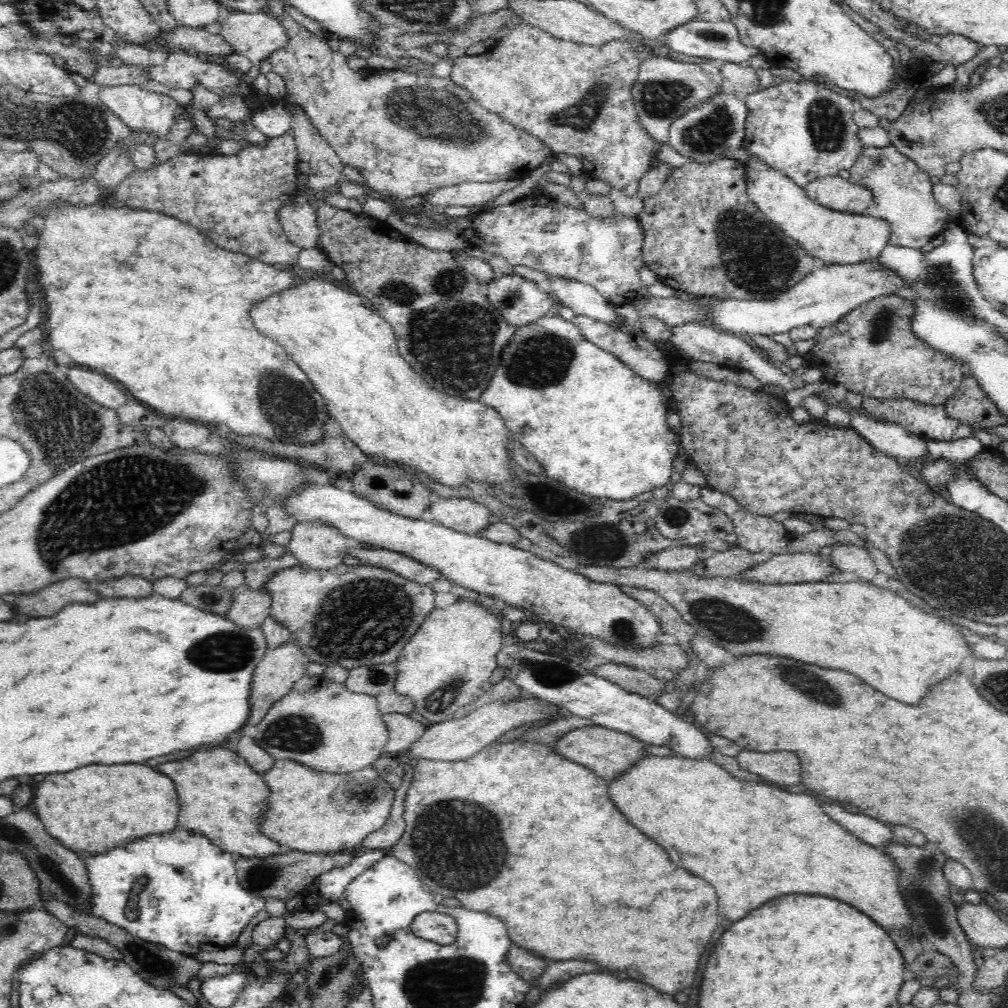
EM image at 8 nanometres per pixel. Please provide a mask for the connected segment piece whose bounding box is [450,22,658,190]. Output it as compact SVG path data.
M520 22L482 54L456 57L450 78L470 89L486 109L498 113L519 130L541 138L553 155L563 152L576 156L583 164L585 176L603 180L611 188L622 190L632 180L639 181L653 167L654 154L658 154L658 141L643 128L632 96L642 66L638 52L640 44L620 37L601 45L588 45L560 39Z

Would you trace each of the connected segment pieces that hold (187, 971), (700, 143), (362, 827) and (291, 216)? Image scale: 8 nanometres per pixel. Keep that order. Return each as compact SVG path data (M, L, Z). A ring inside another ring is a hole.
M58 899L46 900L41 908L46 909L50 914L58 917L69 928L76 928L82 935L99 937L106 940L109 944L116 946L122 954L125 955L126 964L130 965L134 972L140 973L148 983L153 985L162 985L164 988L170 988L174 991L174 984L187 988L187 980L196 972L199 971L202 962L198 961L194 956L188 956L174 950L160 950L158 946L152 942L136 937L134 934L125 931L117 925L110 924L105 920L93 918L89 914L81 914L74 912L70 905Z
M722 90L720 96L711 102L690 110L684 118L678 118L671 127L668 144L678 153L696 159L696 163L709 163L723 158L721 154L724 150L733 148L738 151L744 145L747 112L745 101Z
M282 759L262 775L274 796L274 816L266 820L266 832L291 851L322 855L352 852L372 832L383 828L393 812L396 788L373 764L357 771L333 773Z
M304 195L296 196L284 203L277 212L280 226L289 241L300 248L318 247L315 238L319 232L315 222L315 210Z

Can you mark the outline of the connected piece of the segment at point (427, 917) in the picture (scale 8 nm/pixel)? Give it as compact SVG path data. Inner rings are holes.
M436 911L420 912L412 926L412 933L424 940L432 940L436 944L454 944L458 936L458 924L453 917Z

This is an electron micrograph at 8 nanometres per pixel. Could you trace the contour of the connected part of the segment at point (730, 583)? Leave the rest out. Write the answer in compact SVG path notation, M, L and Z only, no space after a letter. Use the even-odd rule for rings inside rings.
M580 566L575 569L594 581L648 589L666 599L693 626L696 635L710 639L726 648L730 654L738 652L774 652L778 656L790 656L806 664L818 664L824 668L848 670L880 692L894 700L906 700L912 704L922 698L922 692L934 680L942 680L946 672L954 672L960 660L970 654L964 644L964 636L958 626L938 622L932 614L920 612L910 606L902 596L887 588L879 588L870 582L806 582L770 584L744 577L696 575L689 569L654 569L654 567L604 568Z

